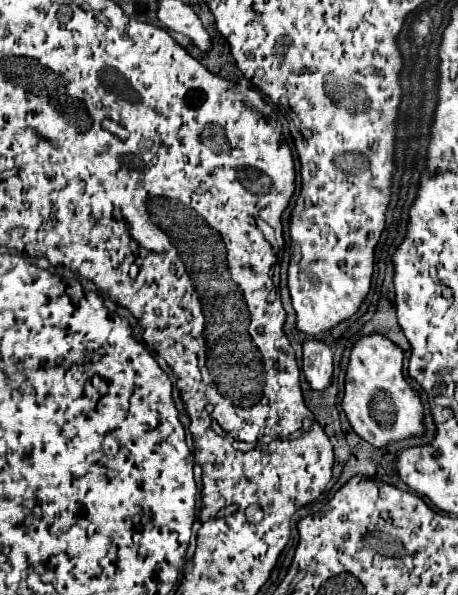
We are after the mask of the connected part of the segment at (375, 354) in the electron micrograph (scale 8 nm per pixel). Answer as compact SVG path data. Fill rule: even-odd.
M363 336L353 346L345 376L343 410L351 428L375 448L387 448L389 444L421 438L425 434L419 392L407 382L407 378L403 378L403 352L387 336Z

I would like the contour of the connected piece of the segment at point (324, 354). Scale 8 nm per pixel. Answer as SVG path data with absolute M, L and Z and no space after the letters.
M307 340L303 344L303 374L317 392L323 392L331 384L333 354L321 340Z

